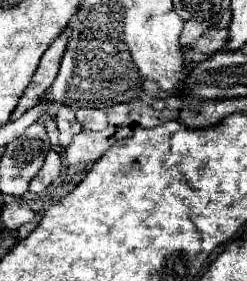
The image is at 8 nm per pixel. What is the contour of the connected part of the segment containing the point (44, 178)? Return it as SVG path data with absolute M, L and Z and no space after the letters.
M48 151L44 167L40 169L40 173L30 181L30 191L32 193L40 193L44 191L60 173L60 155L56 151Z

